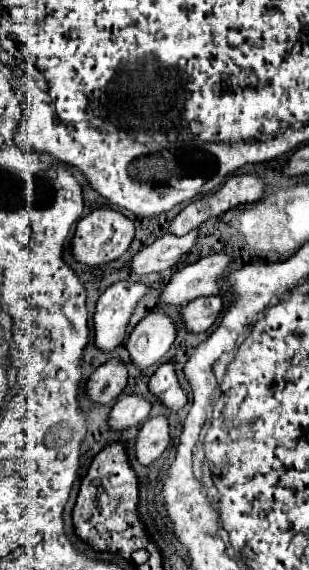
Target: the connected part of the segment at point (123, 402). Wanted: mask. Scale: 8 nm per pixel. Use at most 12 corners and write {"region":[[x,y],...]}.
{"region":[[124,392],[110,412],[110,428],[124,432],[148,418],[148,398]]}

